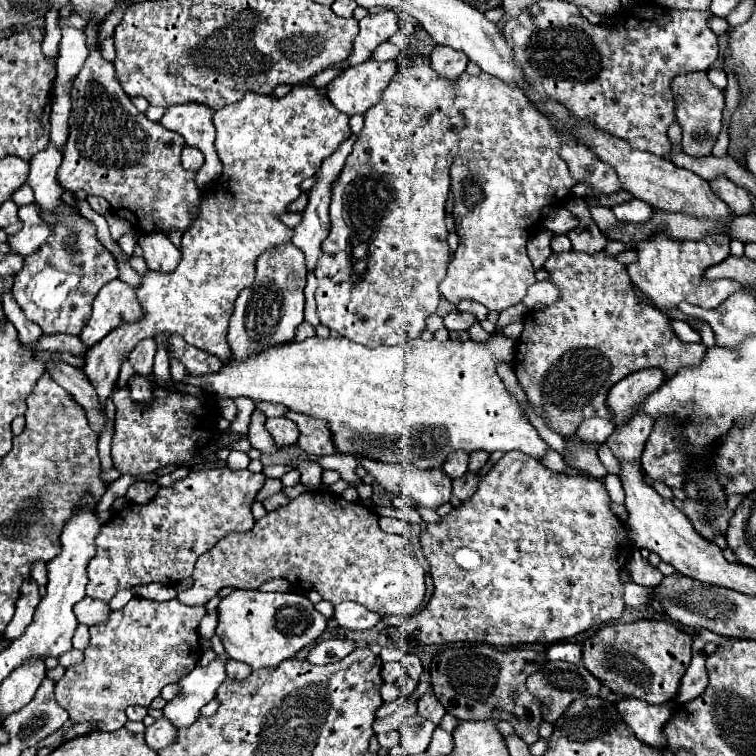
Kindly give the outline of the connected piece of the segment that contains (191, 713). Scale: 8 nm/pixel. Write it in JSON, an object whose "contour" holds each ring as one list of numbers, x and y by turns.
{"contour":[[217,657,207,667,195,667,191,673,179,679,179,695,167,701,163,707,165,717,177,729,191,727,201,717,201,707,215,697,215,691,225,677,223,657]]}

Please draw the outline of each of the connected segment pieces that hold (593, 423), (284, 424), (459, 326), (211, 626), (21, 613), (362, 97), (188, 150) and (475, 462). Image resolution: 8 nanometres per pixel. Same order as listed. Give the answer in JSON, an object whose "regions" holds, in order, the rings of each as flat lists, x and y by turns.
{"regions":[[[591,417,585,419,581,423,581,427,577,429,577,435,585,437,585,439,597,439,599,443,605,443,605,439,613,433,615,425,609,419,601,419,601,417]],[[271,417,271,419,267,419,265,429,273,435,273,439,275,439,275,443,279,447,293,445,297,441,297,437,299,437,297,425,287,417]],[[453,311,449,313,445,319,445,327,449,331,467,331,471,327,471,323,475,321,473,315,467,315,467,313,459,313,459,311]],[[211,613,211,615,205,615,201,619,201,625,199,625,199,635,203,641,209,641,213,635,215,635,215,627,217,627,217,615]],[[27,579,23,583,23,587,21,587,21,597,17,601,15,615,13,615,11,623,5,629,5,637,7,639,15,639,17,635,23,635,25,627,29,625,29,619,33,619,33,611,35,611,39,601,41,601,41,597,39,597,35,579]],[[369,59,361,65,341,71,341,75,327,85,327,97,339,111,345,111,345,115,365,113,381,99,395,73,395,61,379,63]],[[185,145,183,147,183,153,181,153,181,163,187,171,197,171,203,163,203,153,197,149,197,147,191,147,191,145]],[[485,451,471,453,471,457,469,457,469,471,471,473,479,473,483,469,483,465,487,463,487,459,489,459,489,453,485,453]]]}

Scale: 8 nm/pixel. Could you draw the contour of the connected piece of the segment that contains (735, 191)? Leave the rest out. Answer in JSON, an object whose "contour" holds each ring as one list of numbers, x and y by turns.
{"contour":[[713,179,711,181,713,193,725,201,733,215,749,215,753,211,751,195,743,187,737,187,735,183,729,183,729,179]]}

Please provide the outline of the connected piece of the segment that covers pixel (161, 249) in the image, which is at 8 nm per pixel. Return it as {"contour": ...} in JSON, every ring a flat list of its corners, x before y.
{"contour":[[145,233,139,237,139,245,149,269,169,273,181,261,181,251,169,241,165,233]]}

